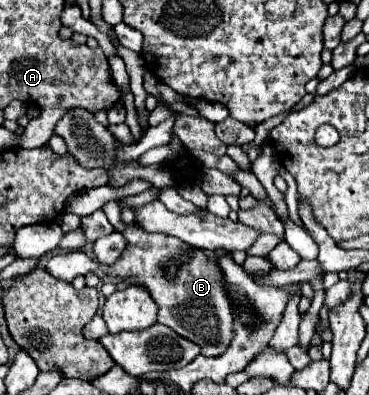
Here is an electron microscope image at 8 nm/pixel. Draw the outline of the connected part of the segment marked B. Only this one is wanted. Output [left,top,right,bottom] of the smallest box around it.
[45,202,233,356]

